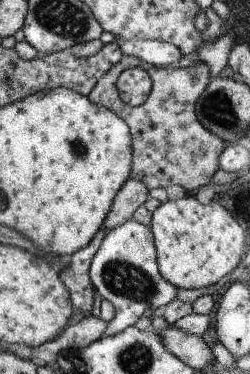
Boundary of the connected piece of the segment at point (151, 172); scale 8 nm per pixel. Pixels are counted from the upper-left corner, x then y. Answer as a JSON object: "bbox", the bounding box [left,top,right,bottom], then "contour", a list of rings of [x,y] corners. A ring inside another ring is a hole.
{"bbox":[87,56,234,194],"contour":[[[124,56],[123,59],[104,77],[98,81],[96,87],[87,97],[96,105],[110,108],[114,113],[118,114],[129,125],[131,133],[132,150],[133,150],[133,167],[130,172],[130,178],[141,181],[148,190],[155,187],[166,189],[170,185],[180,185],[193,194],[198,188],[207,186],[212,183],[211,178],[219,169],[219,157],[226,149],[226,146],[234,143],[226,143],[221,137],[214,135],[204,127],[194,115],[195,105],[194,99],[190,97],[199,97],[204,88],[210,83],[210,70],[204,62],[196,63],[196,65],[188,65],[186,68],[166,67],[165,69],[157,69],[150,65],[147,61],[141,60],[136,56]],[[130,68],[140,68],[146,71],[150,76],[152,87],[147,95],[145,102],[140,106],[131,106],[122,101],[117,90],[117,81],[120,74],[124,70]]]}

